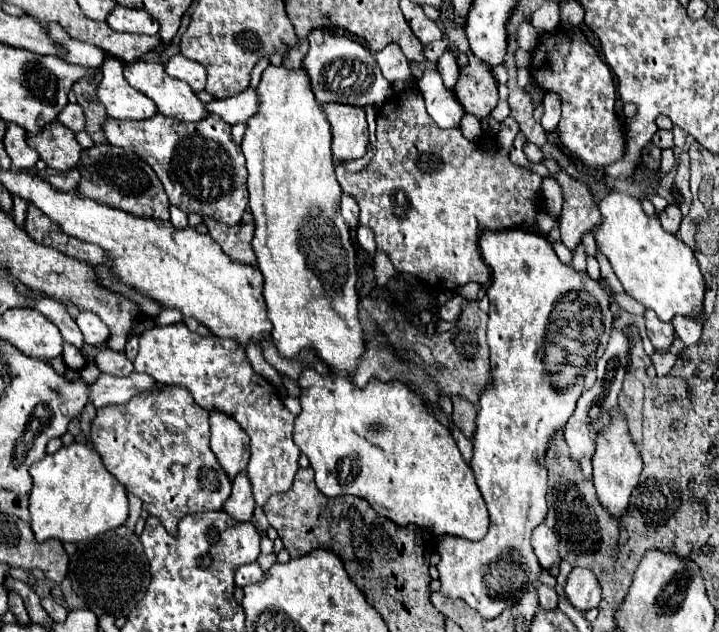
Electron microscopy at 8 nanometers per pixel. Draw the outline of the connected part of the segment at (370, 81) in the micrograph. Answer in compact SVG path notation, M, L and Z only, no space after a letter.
M315 30L309 34L309 52L303 60L303 70L309 74L311 90L319 104L341 102L351 106L383 106L391 96L391 84L385 82L373 54L359 42L347 36L333 36L329 30Z

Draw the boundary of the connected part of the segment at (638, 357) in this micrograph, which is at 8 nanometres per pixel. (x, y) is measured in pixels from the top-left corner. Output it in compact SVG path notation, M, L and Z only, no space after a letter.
M627 328L627 332L629 332L629 338L631 338L631 354L629 354L631 366L633 368L647 368L647 366L651 366L651 358L643 350L639 332L635 328Z

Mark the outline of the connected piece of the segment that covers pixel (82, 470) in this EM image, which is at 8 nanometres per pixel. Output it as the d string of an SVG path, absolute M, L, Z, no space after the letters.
M73 442L59 452L31 464L33 490L29 494L31 528L37 542L57 538L59 542L87 542L103 532L115 530L127 520L127 496L123 486L101 462L101 456L87 444Z

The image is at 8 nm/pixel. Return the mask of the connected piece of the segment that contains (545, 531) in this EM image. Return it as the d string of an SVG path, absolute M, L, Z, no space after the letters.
M541 524L537 528L537 532L533 532L533 548L535 548L535 554L537 554L543 570L549 570L553 564L561 562L557 534L551 528L547 528L545 524Z

